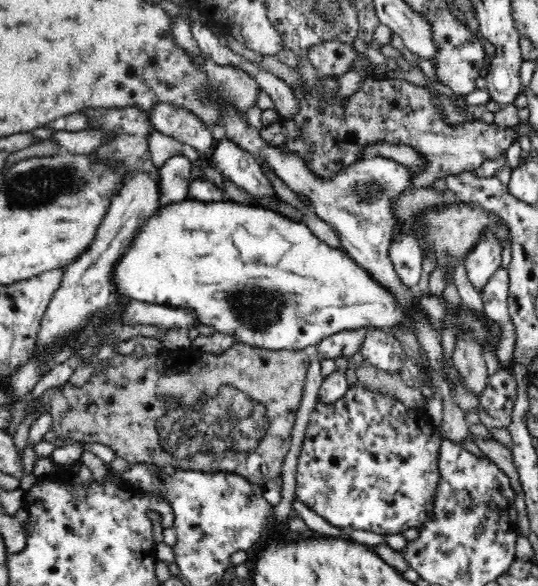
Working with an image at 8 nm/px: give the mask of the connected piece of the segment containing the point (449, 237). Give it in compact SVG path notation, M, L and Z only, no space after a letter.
M455 200L455 204L443 204L443 206L429 206L421 210L419 216L413 216L413 232L403 232L403 234L413 234L421 256L423 258L433 258L435 266L429 274L429 292L435 294L437 298L443 298L443 292L449 282L453 280L453 270L459 264L459 258L467 258L473 248L483 240L483 236L493 236L499 240L501 248L505 240L509 238L509 228L501 224L495 216L495 212L485 210L479 206L479 202L465 202L465 200Z

